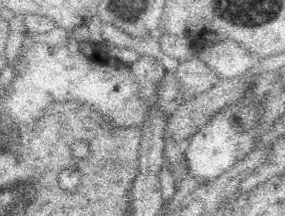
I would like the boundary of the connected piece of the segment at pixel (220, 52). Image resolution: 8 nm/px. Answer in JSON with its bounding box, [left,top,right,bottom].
[197,42,257,80]

